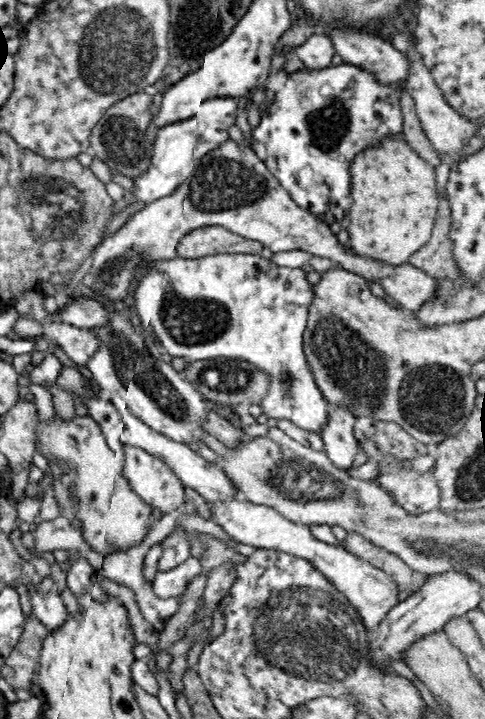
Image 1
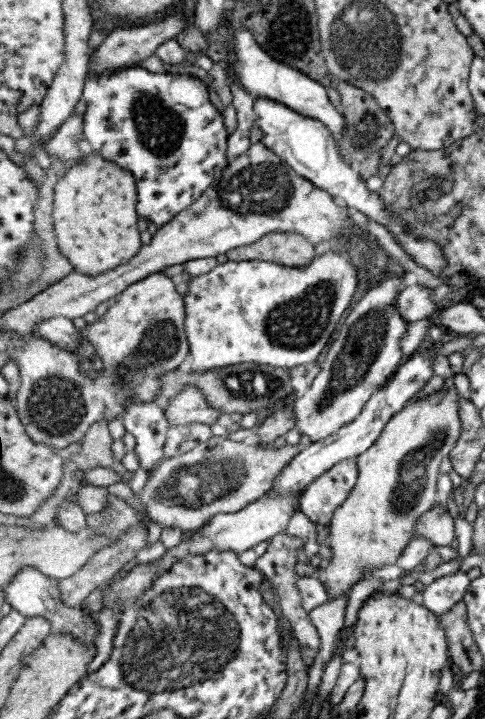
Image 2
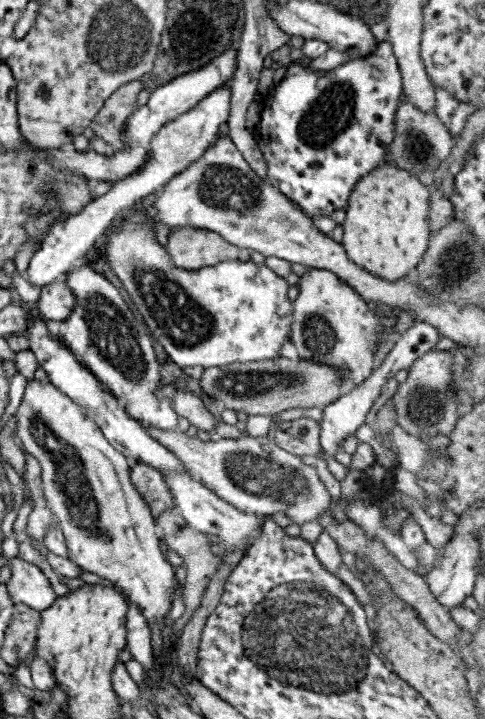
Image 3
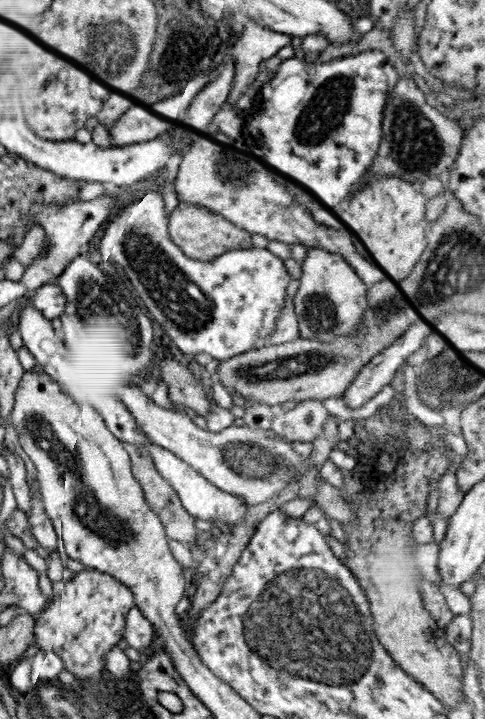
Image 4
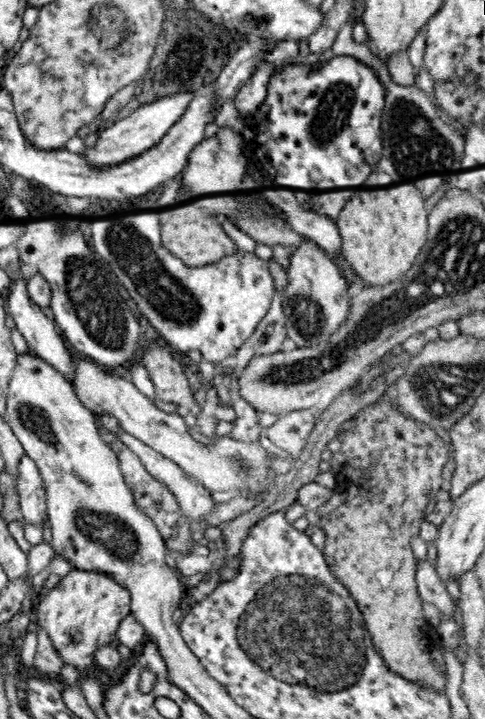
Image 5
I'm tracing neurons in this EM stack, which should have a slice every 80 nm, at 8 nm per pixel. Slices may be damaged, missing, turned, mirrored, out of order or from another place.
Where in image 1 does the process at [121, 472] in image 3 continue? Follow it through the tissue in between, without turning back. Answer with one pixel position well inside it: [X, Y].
[85, 476]

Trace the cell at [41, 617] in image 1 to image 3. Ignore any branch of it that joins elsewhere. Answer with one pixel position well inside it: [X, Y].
[28, 586]

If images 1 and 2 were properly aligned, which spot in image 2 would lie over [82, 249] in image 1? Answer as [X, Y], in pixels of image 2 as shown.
[401, 242]

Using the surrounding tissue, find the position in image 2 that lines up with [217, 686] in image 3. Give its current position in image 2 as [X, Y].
[267, 686]

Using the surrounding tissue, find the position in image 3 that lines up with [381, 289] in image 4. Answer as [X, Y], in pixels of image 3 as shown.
[373, 303]

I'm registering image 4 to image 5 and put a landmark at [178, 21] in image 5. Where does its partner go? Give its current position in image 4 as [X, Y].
[170, 31]

